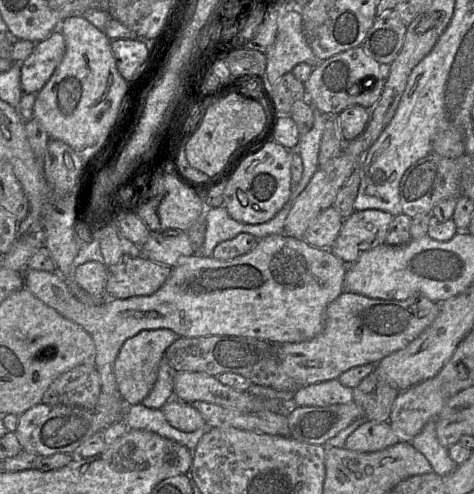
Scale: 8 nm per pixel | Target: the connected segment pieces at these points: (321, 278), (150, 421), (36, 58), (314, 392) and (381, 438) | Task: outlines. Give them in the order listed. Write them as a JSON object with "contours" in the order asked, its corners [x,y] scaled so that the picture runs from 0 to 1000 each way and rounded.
{"contours":[[[[574,474],[546,484],[523,512],[485,526],[460,526],[420,512],[384,522],[363,543],[350,571],[323,595],[268,605],[230,605],[211,617],[167,609],[122,551],[55,543],[51,581],[129,640],[169,658],[196,686],[203,706],[200,743],[211,759],[213,789],[247,798],[241,733],[262,692],[304,668],[357,666],[378,684],[432,680],[530,682],[572,694],[631,694],[679,672],[688,626],[726,589],[734,536],[696,504],[667,502],[641,484],[605,474]]],[[[297,816],[270,824],[266,858],[274,868],[325,874],[344,887],[369,893],[397,907],[405,917],[426,883],[447,866],[430,858],[407,874],[380,872],[352,852],[340,828],[310,826]]],[[[127,61],[78,85],[65,111],[44,128],[46,184],[80,188],[129,128],[137,101],[137,77]]],[[[705,767],[635,781],[620,791],[618,806],[627,824],[734,818],[745,814],[745,785],[728,783],[713,767]]],[[[770,854],[730,889],[728,909],[755,915],[795,915],[844,891],[819,854]]]]}

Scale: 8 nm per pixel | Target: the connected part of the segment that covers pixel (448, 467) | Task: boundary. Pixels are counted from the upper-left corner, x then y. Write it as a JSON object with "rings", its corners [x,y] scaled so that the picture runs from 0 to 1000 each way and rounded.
{"rings":[[[920,846],[905,850],[865,897],[903,931],[914,955],[930,966],[949,960],[966,943],[947,925],[945,907],[932,903],[924,893]]]}

